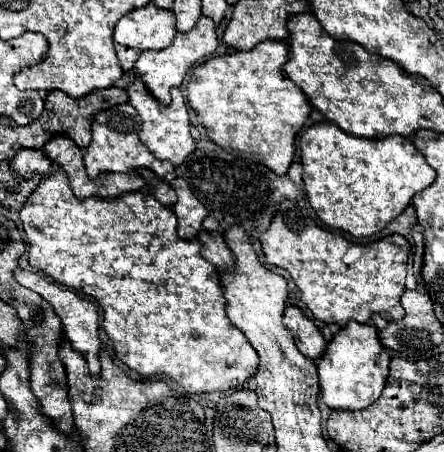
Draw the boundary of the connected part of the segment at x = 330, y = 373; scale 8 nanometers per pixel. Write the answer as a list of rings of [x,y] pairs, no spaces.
[[[348,322],[326,346],[324,356],[318,360],[318,376],[322,398],[328,408],[348,408],[364,410],[374,404],[388,380],[390,356],[380,342],[376,326]]]

